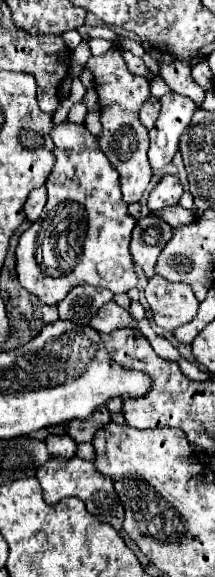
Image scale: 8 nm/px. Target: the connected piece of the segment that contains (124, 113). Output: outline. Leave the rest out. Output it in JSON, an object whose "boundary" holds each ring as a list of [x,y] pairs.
{"boundary":[[[110,50],[102,56],[90,56],[86,68],[92,72],[94,88],[98,92],[98,108],[100,108],[100,122],[102,122],[102,132],[100,136],[96,136],[98,146],[120,174],[124,202],[128,204],[138,202],[152,178],[152,168],[146,156],[148,130],[138,120],[138,110],[144,104],[144,100],[150,96],[150,84],[146,78],[130,74],[124,58],[116,50]]]}

